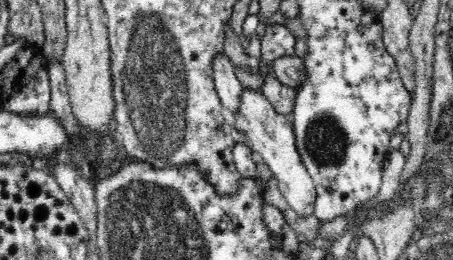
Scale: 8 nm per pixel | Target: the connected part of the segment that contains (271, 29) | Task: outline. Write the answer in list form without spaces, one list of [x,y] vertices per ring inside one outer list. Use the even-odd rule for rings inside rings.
[[[271,24],[260,38],[261,49],[258,70],[265,78],[266,66],[277,58],[295,56],[295,36],[285,25]]]

